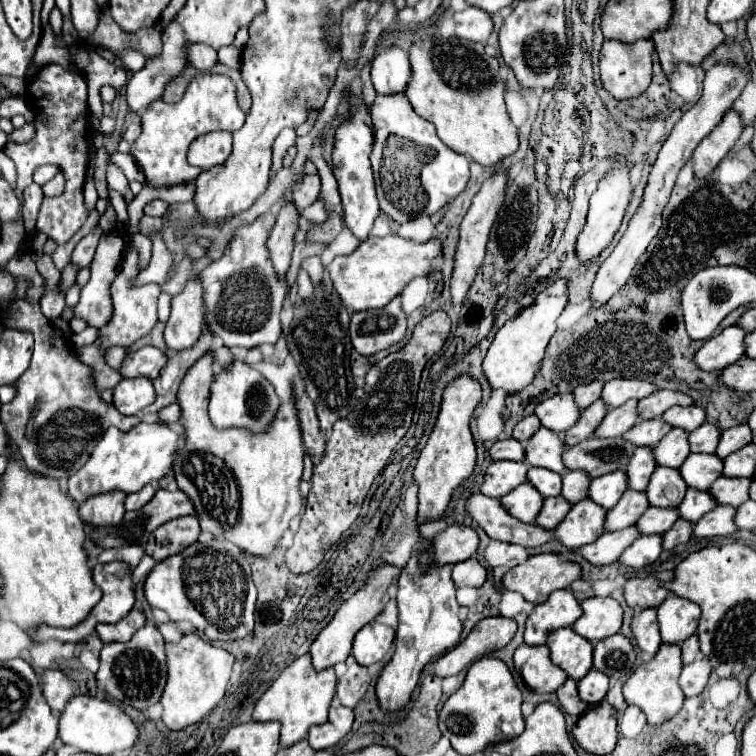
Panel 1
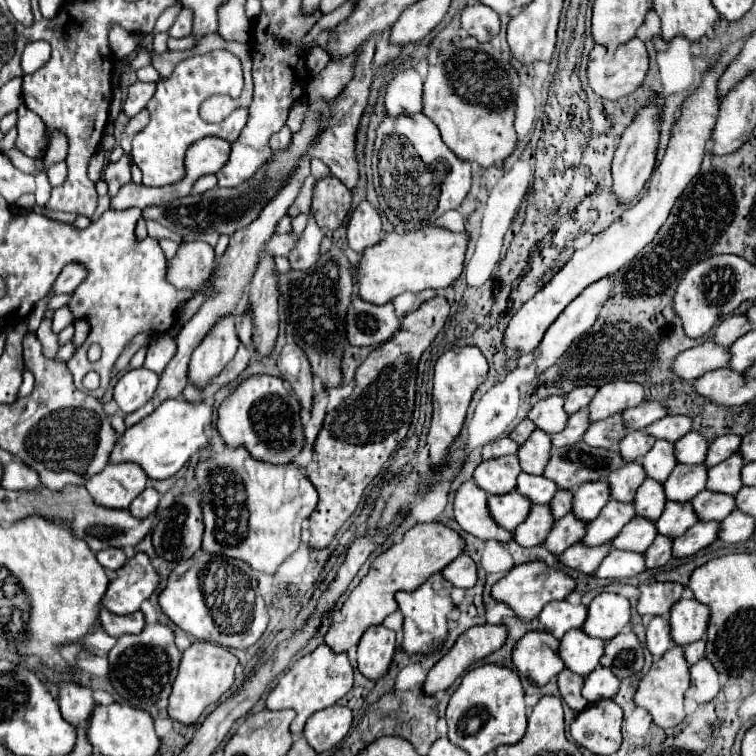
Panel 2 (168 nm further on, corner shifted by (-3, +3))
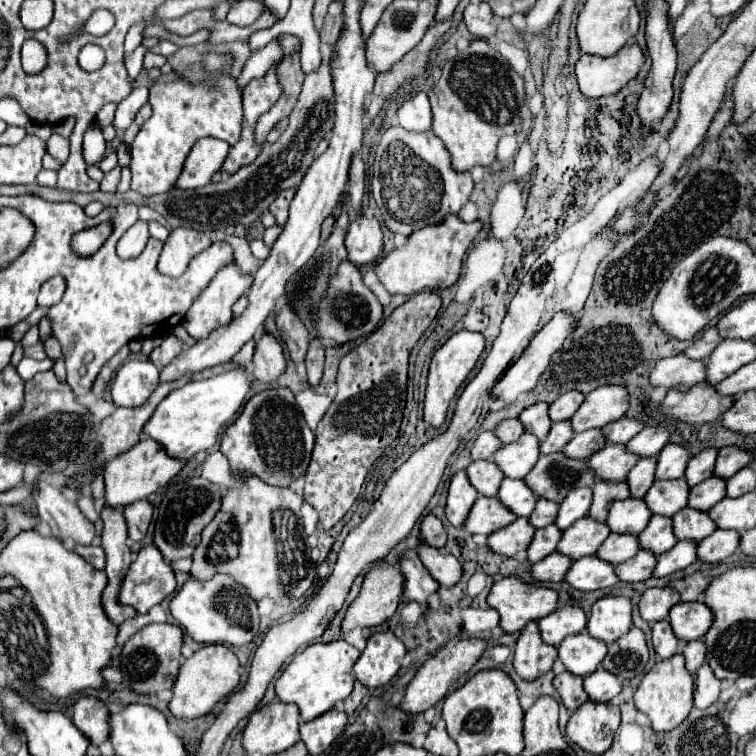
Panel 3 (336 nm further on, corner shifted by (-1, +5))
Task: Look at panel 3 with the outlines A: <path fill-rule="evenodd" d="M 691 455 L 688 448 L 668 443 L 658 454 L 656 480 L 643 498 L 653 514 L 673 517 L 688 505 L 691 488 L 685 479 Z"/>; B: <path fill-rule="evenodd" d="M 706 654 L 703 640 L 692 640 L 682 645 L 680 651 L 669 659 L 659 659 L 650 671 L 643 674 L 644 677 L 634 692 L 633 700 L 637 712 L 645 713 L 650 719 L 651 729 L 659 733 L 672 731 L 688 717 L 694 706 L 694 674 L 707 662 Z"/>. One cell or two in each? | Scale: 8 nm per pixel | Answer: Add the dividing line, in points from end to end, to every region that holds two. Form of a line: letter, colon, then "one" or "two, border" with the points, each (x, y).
A: two, border (684, 477), (660, 478), (656, 480)
B: two, border (680, 650), (684, 658), (685, 667), (693, 675)

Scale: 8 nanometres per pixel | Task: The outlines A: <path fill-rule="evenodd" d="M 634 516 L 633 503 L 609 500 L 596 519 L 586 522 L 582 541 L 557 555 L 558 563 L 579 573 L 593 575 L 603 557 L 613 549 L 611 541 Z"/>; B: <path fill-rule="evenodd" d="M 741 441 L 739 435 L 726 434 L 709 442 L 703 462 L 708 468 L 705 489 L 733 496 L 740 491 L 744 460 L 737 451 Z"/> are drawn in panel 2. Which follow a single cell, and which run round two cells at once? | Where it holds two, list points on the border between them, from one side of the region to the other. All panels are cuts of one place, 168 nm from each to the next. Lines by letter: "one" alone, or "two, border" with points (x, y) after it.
A: two, border (578, 542), (582, 542), (587, 546), (610, 542)
B: two, border (736, 452), (722, 460), (708, 468)

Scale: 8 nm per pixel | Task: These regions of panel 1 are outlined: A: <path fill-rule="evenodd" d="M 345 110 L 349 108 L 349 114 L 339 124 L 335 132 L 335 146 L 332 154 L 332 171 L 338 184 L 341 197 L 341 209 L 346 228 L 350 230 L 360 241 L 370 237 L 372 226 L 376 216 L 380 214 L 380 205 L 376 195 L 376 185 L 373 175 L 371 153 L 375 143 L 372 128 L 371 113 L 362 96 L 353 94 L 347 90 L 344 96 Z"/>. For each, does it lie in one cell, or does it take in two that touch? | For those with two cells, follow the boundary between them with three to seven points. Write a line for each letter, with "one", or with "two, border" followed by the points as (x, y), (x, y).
A: one

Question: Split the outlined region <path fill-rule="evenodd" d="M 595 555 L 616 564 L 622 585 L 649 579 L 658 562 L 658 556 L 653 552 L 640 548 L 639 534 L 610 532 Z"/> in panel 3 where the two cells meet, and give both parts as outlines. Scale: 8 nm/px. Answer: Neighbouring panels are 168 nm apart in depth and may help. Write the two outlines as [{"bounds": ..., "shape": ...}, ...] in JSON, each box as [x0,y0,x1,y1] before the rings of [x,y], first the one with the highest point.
[{"bounds":[596,533,640,566],"shape":[[[612,533],[597,549],[596,554],[600,560],[610,561],[618,566],[628,559],[632,559],[635,553],[640,551],[639,534]]]},{"bounds":[617,549,658,585],"shape":[[[640,549],[632,559],[617,566],[617,577],[621,579],[622,585],[644,581],[653,576],[657,562],[658,556],[653,552],[649,549]]]}]

